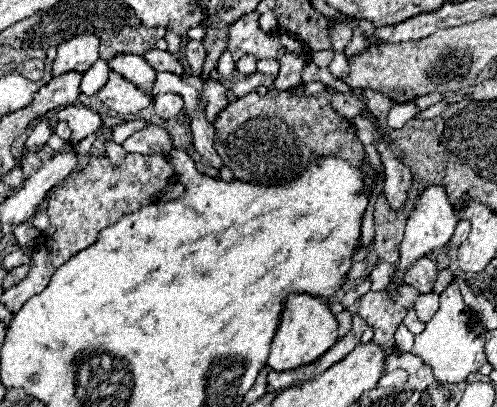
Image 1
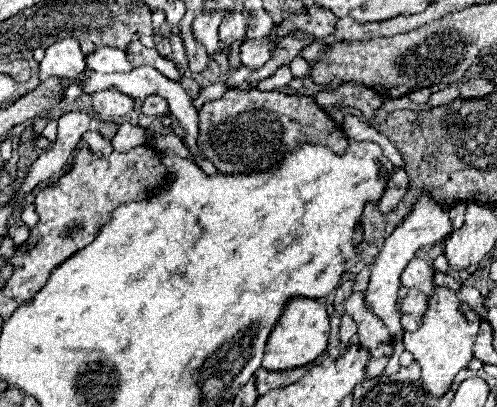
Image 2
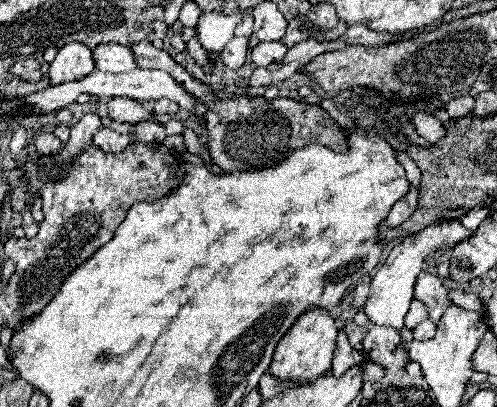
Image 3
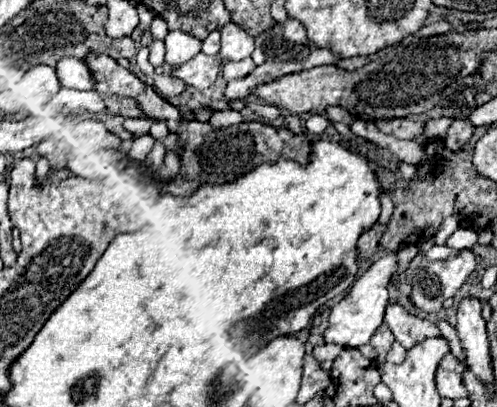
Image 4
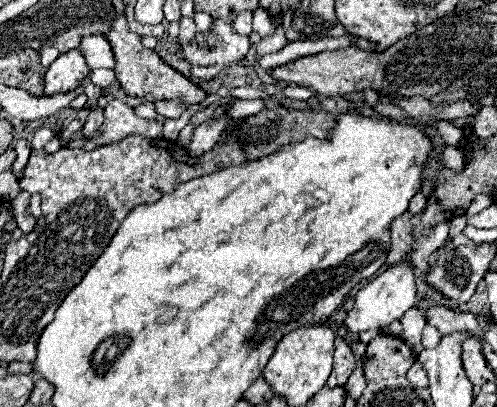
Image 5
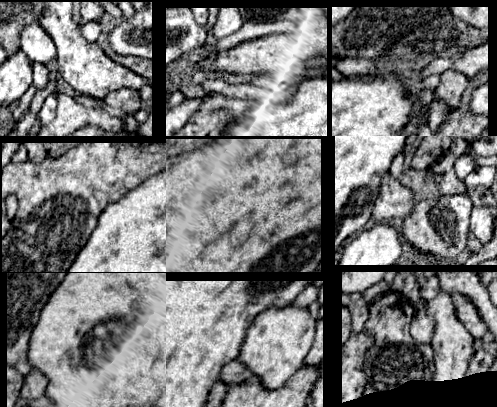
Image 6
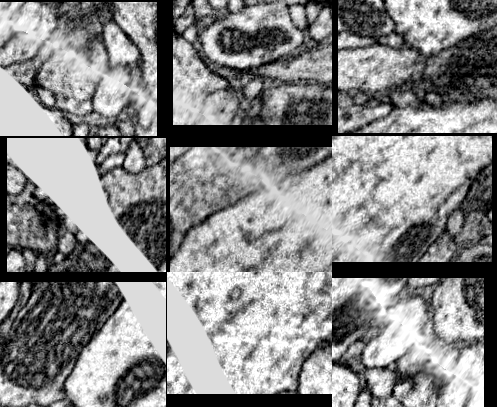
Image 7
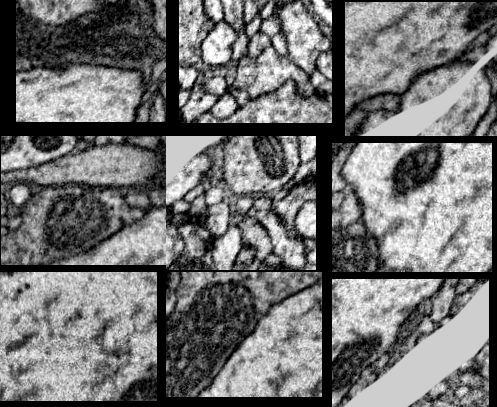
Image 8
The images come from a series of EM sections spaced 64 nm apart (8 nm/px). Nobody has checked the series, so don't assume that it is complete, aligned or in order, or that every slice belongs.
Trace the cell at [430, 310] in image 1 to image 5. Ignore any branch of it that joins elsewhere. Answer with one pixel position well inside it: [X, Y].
[413, 323]

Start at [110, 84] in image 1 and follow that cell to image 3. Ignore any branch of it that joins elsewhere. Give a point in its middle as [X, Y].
[123, 110]

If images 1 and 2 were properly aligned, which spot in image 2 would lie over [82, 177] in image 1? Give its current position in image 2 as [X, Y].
[71, 177]

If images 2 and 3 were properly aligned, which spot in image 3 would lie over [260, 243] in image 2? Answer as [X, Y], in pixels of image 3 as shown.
[270, 247]

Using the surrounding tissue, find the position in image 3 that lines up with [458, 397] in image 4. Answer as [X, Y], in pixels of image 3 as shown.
[489, 377]

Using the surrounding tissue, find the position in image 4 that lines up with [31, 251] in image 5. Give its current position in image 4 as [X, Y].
[11, 283]

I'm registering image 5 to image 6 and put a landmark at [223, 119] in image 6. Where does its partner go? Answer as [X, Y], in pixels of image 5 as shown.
[262, 130]

